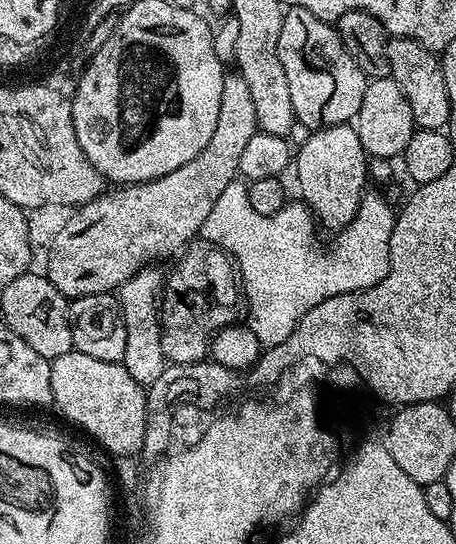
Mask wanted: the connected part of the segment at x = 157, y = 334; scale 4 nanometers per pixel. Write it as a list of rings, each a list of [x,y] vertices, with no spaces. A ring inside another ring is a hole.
[[[157,266],[140,268],[119,289],[121,313],[127,330],[127,350],[123,350],[121,363],[124,364],[127,374],[131,374],[131,378],[135,378],[135,382],[142,386],[153,384],[155,378],[159,378],[159,374],[163,374],[167,367],[161,342],[159,301],[163,295],[163,272],[159,269]]]

